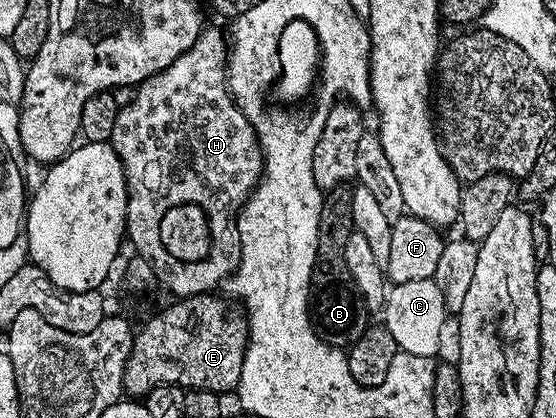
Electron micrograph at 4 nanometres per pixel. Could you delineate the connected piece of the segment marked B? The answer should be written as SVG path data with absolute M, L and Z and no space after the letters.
M349 184L334 186L322 197L313 280L309 287L309 313L313 319L313 329L323 341L342 348L352 346L355 340L359 340L359 336L363 336L370 321L368 318L371 318L347 268L347 236L355 233L351 216L352 199L353 186Z

